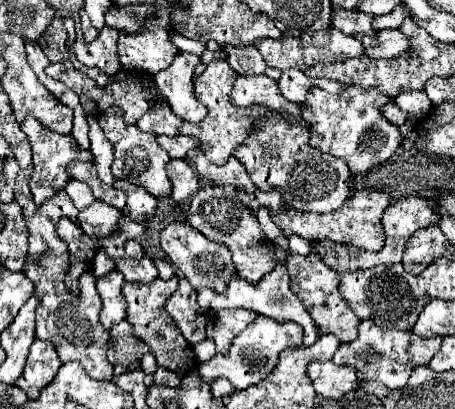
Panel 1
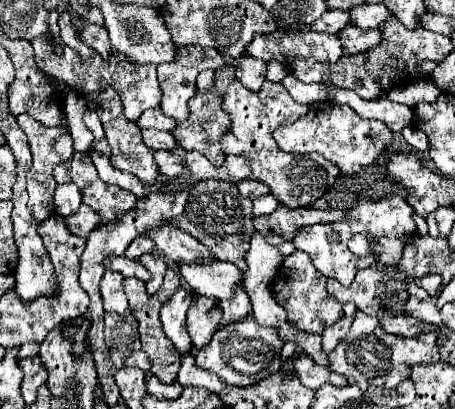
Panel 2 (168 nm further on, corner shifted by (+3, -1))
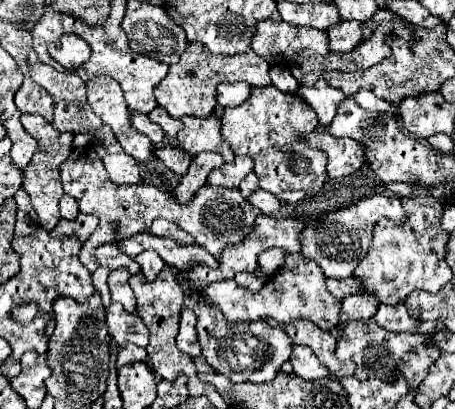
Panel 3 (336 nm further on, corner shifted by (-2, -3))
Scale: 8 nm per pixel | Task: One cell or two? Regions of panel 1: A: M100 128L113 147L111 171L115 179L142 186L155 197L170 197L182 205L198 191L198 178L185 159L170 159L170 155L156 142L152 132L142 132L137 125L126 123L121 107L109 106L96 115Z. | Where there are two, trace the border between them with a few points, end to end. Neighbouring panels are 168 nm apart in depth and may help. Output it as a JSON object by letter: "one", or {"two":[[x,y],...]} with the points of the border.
{"A":{"two":[[171,159],[165,166],[167,178],[171,185],[171,195]]}}

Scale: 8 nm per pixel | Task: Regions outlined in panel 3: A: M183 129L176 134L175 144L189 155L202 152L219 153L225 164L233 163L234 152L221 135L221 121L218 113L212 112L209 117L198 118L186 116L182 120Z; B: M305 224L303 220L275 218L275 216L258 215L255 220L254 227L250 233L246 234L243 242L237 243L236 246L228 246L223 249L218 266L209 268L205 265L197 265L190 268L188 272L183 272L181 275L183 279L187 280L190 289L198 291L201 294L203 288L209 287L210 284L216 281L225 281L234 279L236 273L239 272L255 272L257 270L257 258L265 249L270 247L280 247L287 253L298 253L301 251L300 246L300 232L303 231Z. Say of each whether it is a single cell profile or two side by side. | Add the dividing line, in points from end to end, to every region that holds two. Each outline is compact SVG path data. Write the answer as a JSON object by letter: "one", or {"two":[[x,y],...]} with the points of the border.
{"A":"one","B":"one"}

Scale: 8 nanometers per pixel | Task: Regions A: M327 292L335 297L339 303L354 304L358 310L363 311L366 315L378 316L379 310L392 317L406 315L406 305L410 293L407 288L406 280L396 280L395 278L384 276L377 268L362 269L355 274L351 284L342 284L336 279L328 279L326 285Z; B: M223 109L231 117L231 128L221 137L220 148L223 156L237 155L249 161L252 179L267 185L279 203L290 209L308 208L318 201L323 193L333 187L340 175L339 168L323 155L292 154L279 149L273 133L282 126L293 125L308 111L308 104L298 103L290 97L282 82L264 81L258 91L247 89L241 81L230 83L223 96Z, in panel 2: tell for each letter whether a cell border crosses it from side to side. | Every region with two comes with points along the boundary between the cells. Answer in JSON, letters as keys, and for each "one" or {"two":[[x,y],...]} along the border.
{"A":"one","B":"one"}

